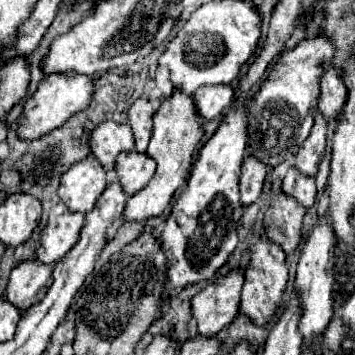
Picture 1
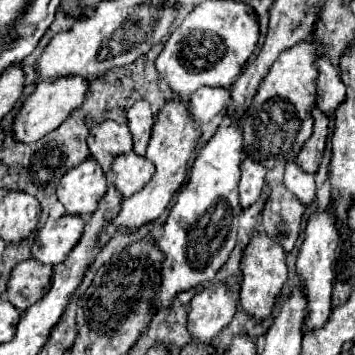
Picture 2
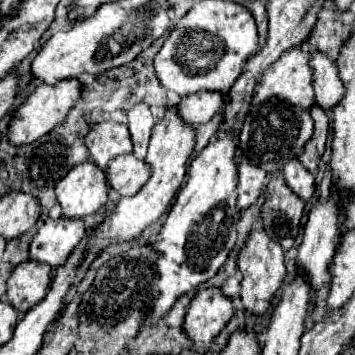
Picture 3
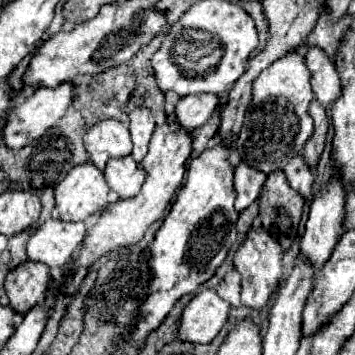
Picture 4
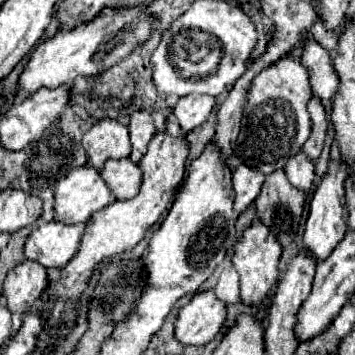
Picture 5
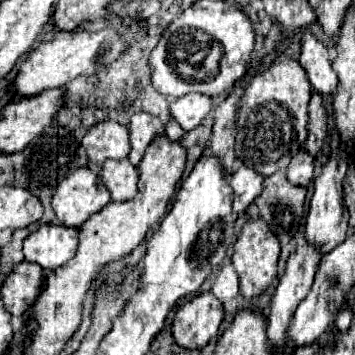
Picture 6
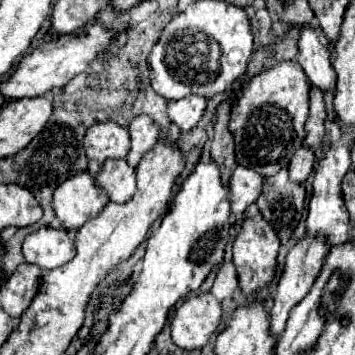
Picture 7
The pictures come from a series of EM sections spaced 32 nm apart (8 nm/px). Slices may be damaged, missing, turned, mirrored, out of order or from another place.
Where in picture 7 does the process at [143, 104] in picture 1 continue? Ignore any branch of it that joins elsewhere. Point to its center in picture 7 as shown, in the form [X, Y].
[144, 135]

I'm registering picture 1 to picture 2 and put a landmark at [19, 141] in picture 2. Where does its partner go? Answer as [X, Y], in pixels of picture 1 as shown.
[19, 141]

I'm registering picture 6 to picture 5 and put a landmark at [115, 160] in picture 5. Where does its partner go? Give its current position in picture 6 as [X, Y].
[115, 160]

